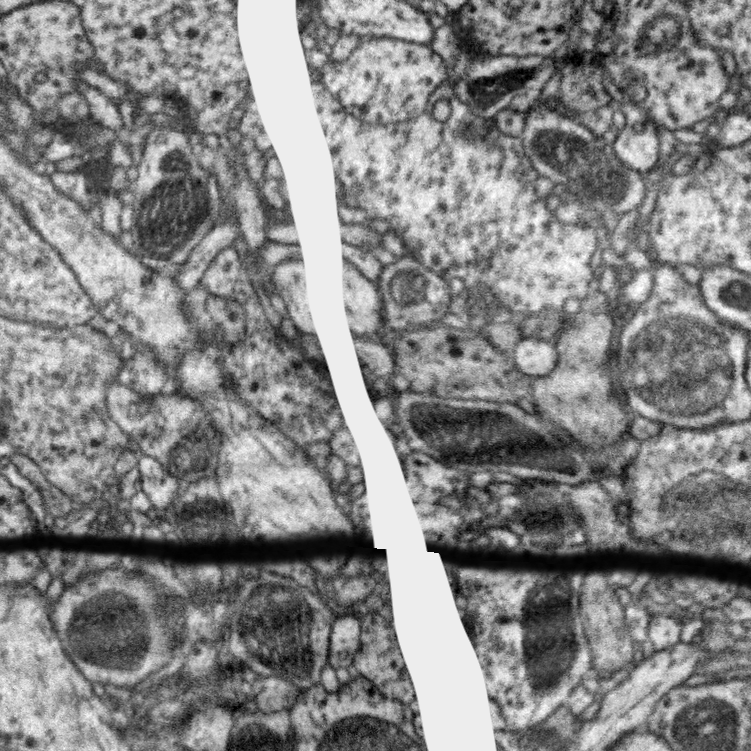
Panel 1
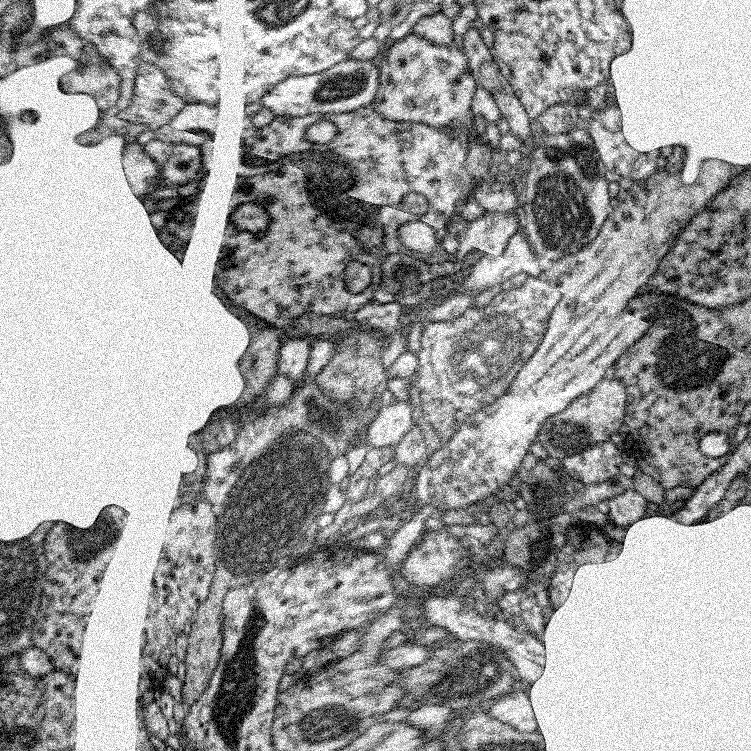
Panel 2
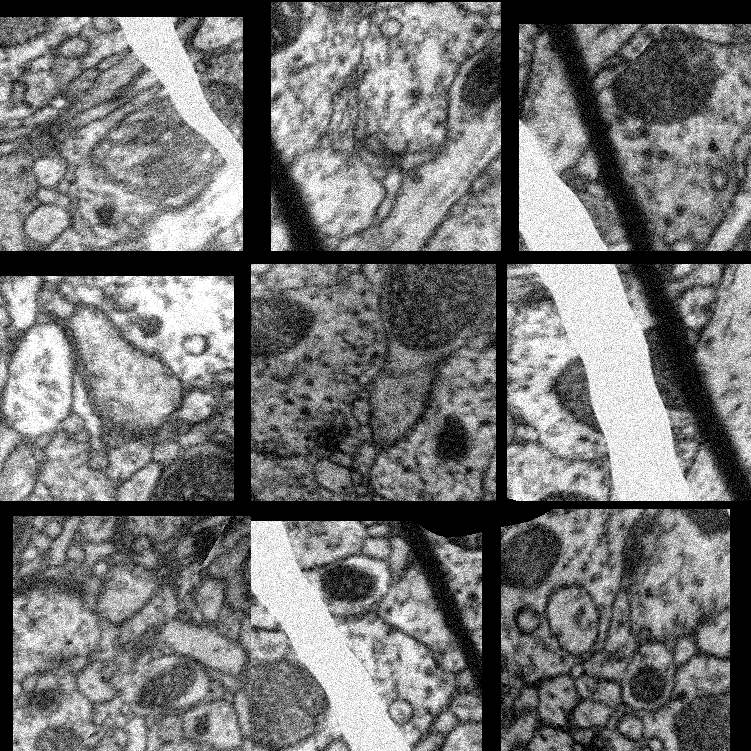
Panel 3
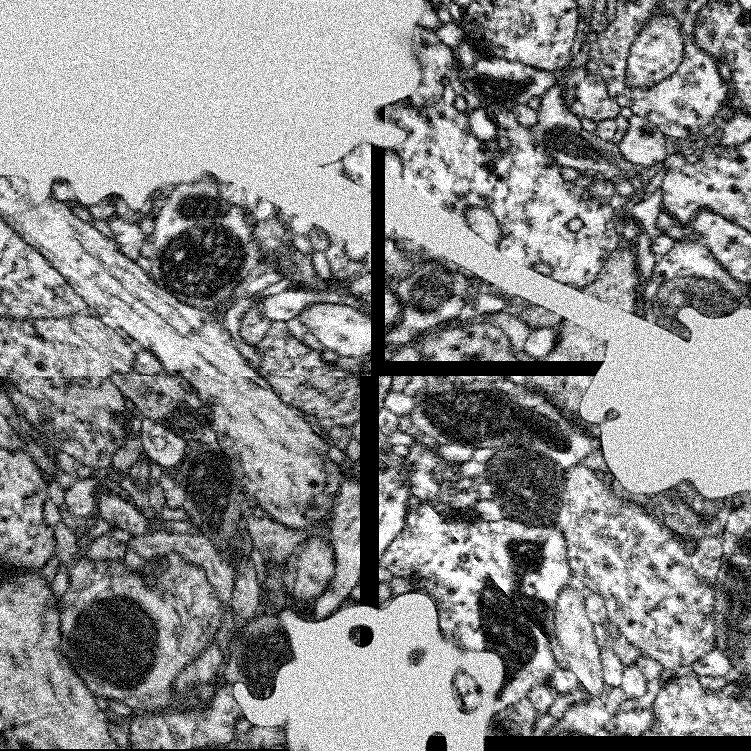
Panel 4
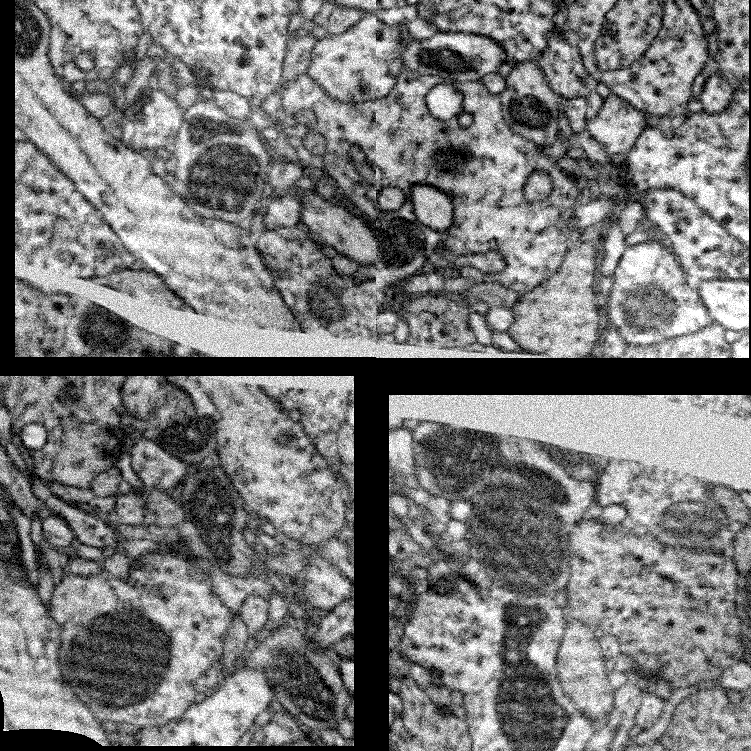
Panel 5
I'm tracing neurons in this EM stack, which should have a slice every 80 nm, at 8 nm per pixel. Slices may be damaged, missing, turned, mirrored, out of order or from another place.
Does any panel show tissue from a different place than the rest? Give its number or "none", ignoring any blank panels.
none

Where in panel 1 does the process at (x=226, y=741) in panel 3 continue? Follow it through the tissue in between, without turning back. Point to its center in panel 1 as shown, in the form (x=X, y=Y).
(x=276, y=695)

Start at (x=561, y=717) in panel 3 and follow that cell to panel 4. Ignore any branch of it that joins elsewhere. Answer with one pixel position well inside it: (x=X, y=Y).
(x=645, y=144)

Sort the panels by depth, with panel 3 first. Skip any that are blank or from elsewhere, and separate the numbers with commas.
3, 2, 5, 4, 1

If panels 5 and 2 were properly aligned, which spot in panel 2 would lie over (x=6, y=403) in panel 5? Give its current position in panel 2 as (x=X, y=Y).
(x=746, y=414)

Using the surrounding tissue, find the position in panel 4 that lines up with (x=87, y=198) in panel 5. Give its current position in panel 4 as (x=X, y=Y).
(x=34, y=249)

